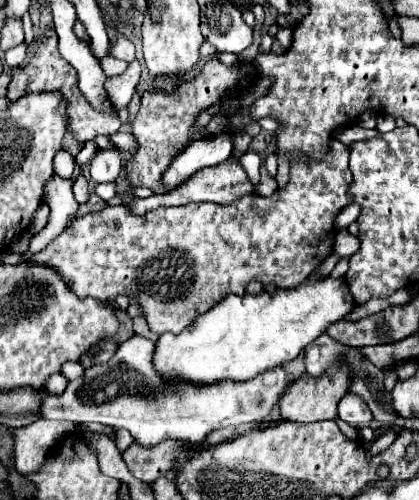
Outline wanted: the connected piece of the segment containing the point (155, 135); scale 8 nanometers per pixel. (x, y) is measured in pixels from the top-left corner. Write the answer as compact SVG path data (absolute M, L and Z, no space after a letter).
M212 57L204 63L202 71L194 79L180 83L174 93L148 89L150 97L142 97L136 119L132 121L132 135L138 143L138 151L136 157L132 157L132 161L128 161L124 167L128 183L132 187L148 187L158 195L168 193L168 189L162 185L166 169L194 141L196 133L200 135L200 139L204 139L206 135L206 125L198 127L200 113L210 109L218 101L236 97L238 93L252 89L258 79L260 73L250 61L238 61L234 67L228 67L220 59Z

